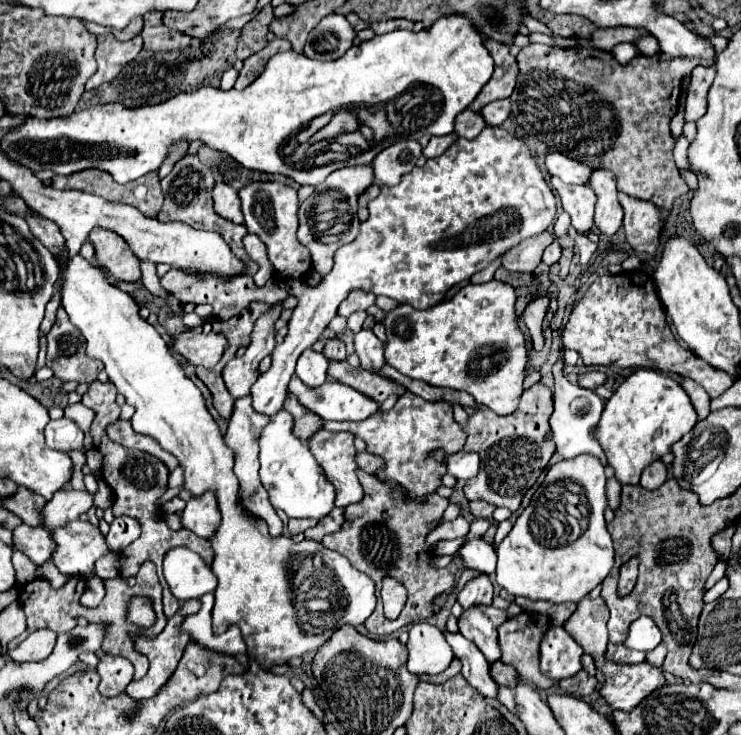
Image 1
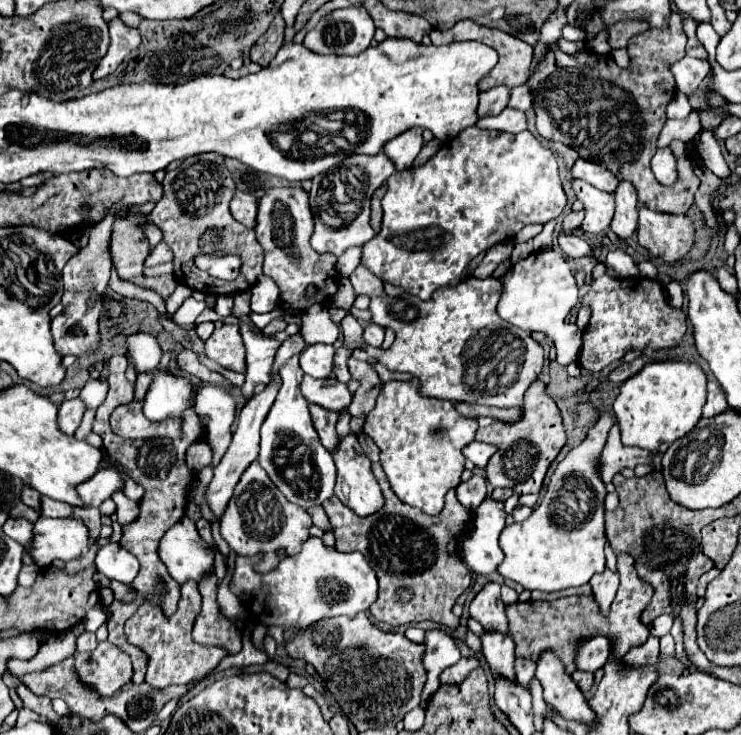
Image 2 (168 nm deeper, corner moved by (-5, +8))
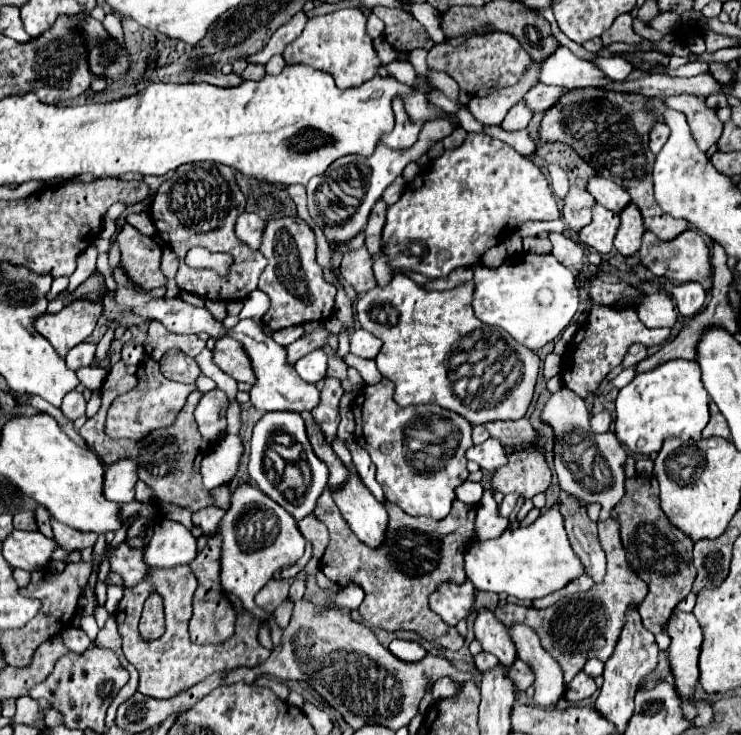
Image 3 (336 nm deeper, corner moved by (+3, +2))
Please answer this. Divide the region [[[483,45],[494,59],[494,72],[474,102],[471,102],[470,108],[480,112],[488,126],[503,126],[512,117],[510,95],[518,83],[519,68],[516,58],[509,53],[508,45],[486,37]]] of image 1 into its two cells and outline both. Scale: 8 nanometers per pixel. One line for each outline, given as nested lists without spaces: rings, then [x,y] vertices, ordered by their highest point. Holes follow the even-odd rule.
[[[484,38],[483,45],[494,59],[494,72],[490,81],[471,102],[472,111],[480,112],[491,102],[510,98],[518,83],[519,68],[516,58],[509,53],[509,46],[491,38]]]
[[[510,98],[491,102],[480,111],[488,126],[503,126],[504,122],[512,117],[512,106]]]

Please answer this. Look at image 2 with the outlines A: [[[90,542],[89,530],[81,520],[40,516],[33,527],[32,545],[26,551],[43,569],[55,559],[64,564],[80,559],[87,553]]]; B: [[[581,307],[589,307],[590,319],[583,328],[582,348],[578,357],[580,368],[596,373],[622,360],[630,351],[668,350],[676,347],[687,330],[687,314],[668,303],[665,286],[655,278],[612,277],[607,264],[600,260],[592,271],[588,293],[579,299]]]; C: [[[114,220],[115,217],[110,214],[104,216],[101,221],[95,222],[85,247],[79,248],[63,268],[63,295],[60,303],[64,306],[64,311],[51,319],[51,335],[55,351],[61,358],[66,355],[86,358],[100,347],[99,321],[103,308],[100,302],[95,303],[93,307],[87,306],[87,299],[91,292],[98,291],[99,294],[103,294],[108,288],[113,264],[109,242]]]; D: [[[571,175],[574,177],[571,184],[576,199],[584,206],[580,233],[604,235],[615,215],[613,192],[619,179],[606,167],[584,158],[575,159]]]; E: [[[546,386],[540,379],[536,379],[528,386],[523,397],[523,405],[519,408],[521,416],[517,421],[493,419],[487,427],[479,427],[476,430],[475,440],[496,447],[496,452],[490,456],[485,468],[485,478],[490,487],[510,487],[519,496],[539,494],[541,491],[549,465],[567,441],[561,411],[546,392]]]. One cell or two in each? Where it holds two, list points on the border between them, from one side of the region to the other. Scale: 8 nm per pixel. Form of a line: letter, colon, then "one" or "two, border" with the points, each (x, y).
A: one
B: one
C: one
D: two, border (574, 178), (586, 180), (592, 185), (612, 194)
E: one

